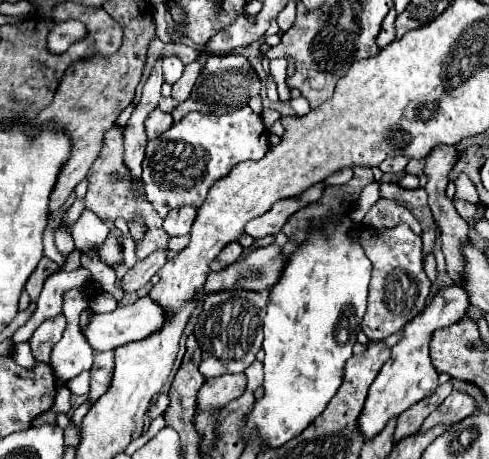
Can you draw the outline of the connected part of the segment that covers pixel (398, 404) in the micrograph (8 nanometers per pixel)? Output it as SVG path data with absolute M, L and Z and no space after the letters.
M443 285L431 297L427 307L403 327L401 341L391 349L391 361L387 361L381 367L377 379L373 381L365 407L363 407L363 413L359 417L359 429L363 429L365 439L371 439L375 433L379 433L391 417L401 415L413 403L429 397L435 391L435 387L439 385L439 381L437 381L439 373L431 365L431 355L429 355L431 337L437 329L451 327L455 321L459 321L463 317L463 313L467 311L467 307L469 307L467 293L461 287Z

